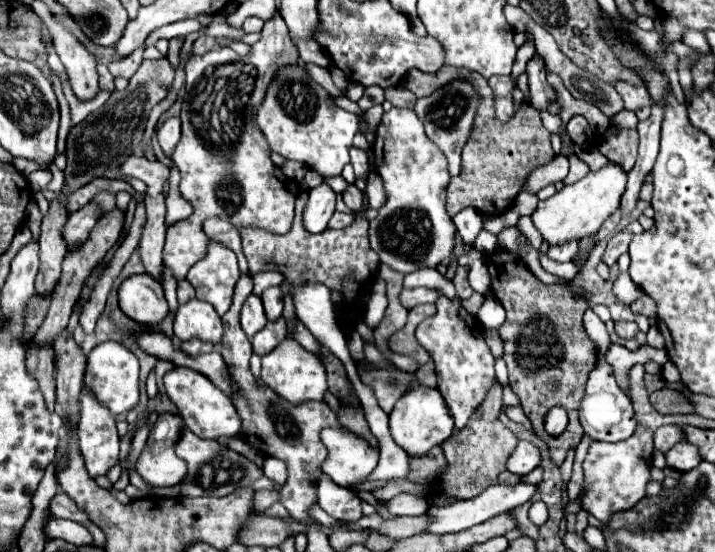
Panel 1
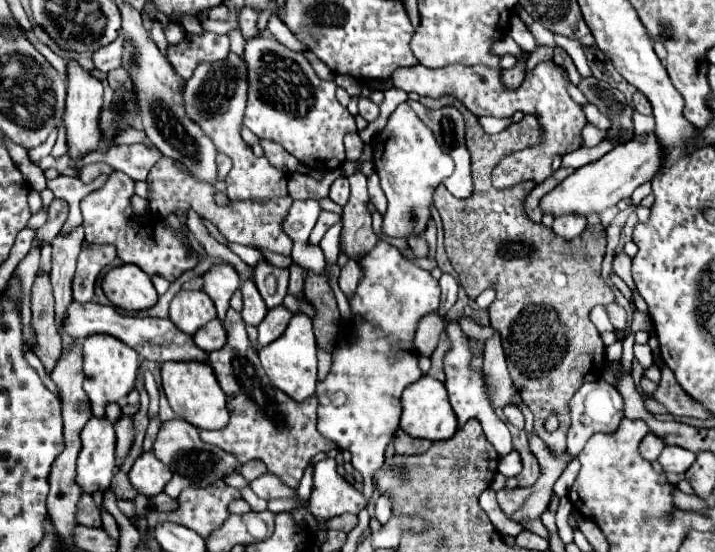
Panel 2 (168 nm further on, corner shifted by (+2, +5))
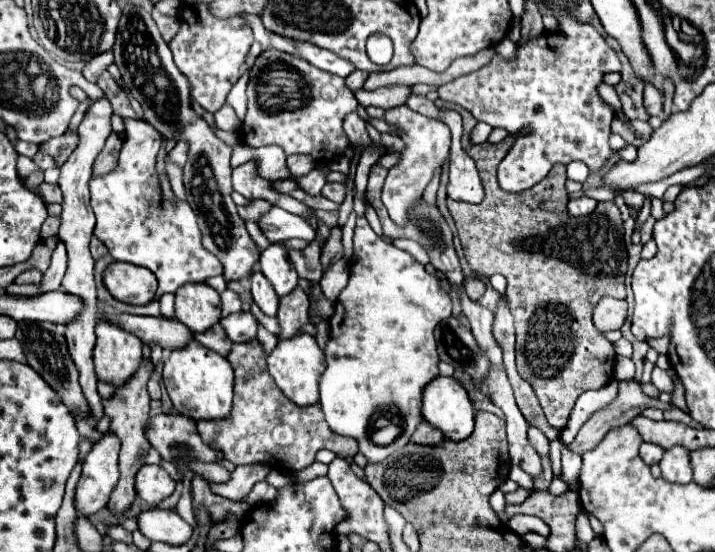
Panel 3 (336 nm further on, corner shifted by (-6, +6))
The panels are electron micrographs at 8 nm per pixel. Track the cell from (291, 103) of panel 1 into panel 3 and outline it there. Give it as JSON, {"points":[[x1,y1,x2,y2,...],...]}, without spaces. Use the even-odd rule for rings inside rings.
{"points":[[268,48,254,60,246,94,248,112,241,131,242,140,248,146,258,148,276,144,286,156,308,154,320,164,340,158,350,146,342,122,350,112,356,112,358,100,344,84,344,78,314,68,296,54]]}

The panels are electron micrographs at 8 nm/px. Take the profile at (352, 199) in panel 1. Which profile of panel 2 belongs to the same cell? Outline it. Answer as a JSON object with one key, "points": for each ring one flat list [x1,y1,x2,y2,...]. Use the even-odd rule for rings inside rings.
{"points":[[338,177,332,185,330,185,330,193,328,197,338,203,340,207,344,207,348,203,348,197,350,197,350,187,348,187,348,179,346,177]]}

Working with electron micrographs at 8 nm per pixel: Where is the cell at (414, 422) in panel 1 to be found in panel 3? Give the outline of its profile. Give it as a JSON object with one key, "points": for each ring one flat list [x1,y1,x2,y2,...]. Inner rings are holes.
{"points":[[446,376,430,380,422,392,422,416,448,440,464,440,474,430,474,408,460,382]]}

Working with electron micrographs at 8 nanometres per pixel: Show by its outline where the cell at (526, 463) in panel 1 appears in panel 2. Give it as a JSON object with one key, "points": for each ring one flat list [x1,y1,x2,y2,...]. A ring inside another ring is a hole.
{"points":[[512,451,510,455,500,457,498,471,500,471,504,477,516,477,516,475,522,471,522,461,520,461,518,451]]}

